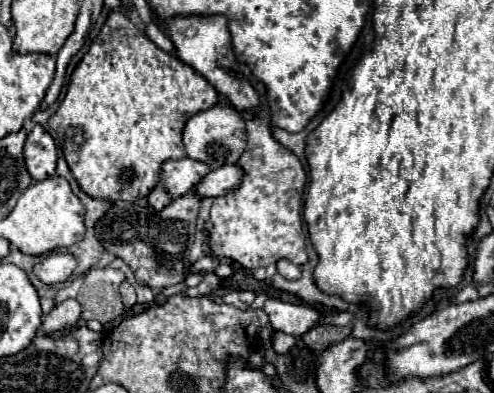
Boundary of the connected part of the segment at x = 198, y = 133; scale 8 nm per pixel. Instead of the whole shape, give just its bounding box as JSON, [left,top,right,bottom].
[183,105,247,169]

